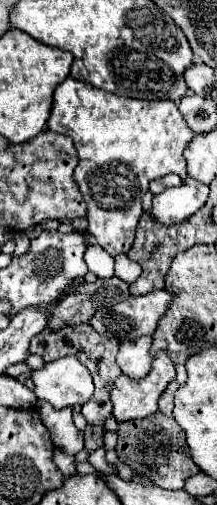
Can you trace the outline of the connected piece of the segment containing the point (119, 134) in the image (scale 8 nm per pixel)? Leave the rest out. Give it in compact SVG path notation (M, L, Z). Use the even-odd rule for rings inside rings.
M68 76L54 92L48 128L52 132L72 136L74 146L78 150L80 162L74 170L74 180L88 204L88 232L92 232L98 244L112 256L126 254L134 244L136 226L142 216L142 196L144 192L148 192L148 184L170 172L176 172L178 176L186 178L186 160L182 152L192 140L194 132L190 132L188 124L182 120L178 106L168 100L148 102L120 98L116 94L110 94L106 90L94 88L92 84L84 84Z

